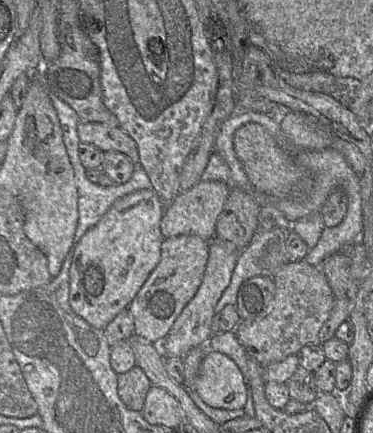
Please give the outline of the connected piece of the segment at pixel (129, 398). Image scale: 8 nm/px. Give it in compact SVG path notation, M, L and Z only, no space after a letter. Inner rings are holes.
M135 365L126 373L118 374L118 394L125 405L134 411L142 412L145 399L152 386L144 371Z

